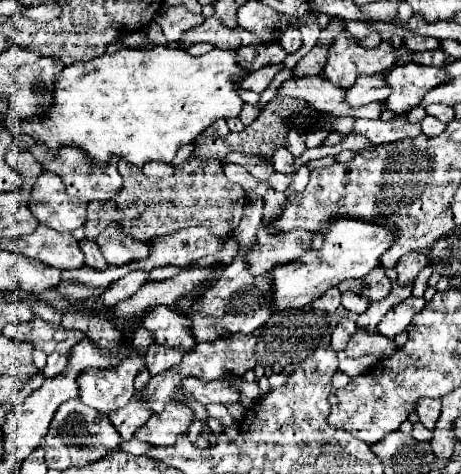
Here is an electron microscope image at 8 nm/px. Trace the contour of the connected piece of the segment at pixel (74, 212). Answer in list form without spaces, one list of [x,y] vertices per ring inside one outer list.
[[[43,171],[33,185],[29,209],[39,223],[61,233],[75,231],[87,219],[87,203],[73,201],[67,195],[61,177],[49,171]]]

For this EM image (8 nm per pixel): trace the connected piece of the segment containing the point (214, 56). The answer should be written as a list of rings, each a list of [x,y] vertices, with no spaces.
[[[155,45],[151,49],[127,49],[109,55],[101,55],[91,61],[79,61],[65,67],[55,77],[55,103],[47,119],[29,121],[23,129],[39,143],[51,149],[61,145],[81,147],[99,165],[105,165],[109,155],[123,155],[129,163],[143,165],[149,161],[169,163],[179,147],[195,141],[217,119],[239,117],[243,109],[241,83],[251,73],[237,61],[237,49],[213,49],[201,57],[193,57],[187,51]]]

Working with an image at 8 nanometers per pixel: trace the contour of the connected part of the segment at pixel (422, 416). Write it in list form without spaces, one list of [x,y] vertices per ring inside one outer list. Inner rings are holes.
[[[421,397],[415,405],[415,411],[419,415],[419,421],[427,427],[427,429],[433,429],[435,427],[435,421],[441,413],[441,399],[431,399],[431,397]]]

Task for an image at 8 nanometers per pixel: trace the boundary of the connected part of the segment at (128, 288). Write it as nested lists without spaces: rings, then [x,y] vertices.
[[[133,273],[133,275],[127,275],[115,283],[111,283],[101,295],[99,299],[103,301],[105,307],[115,307],[119,301],[123,299],[129,299],[133,293],[137,293],[137,287],[141,287],[143,283],[151,281],[149,273]]]

